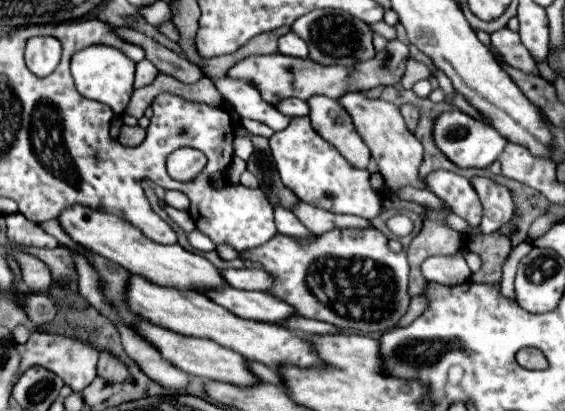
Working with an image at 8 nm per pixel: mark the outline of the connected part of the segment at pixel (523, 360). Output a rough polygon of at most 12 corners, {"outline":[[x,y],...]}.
{"outline":[[538,348],[518,352],[520,366],[548,368],[548,360]]}

